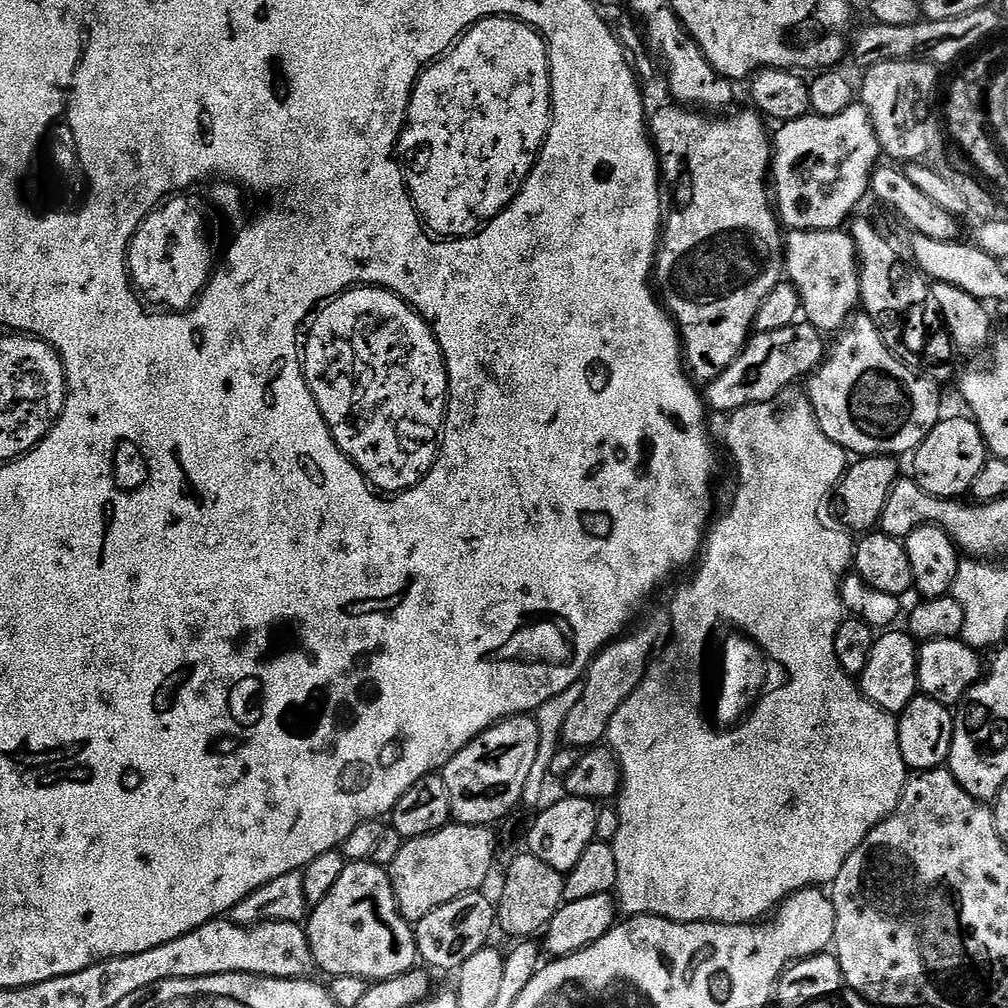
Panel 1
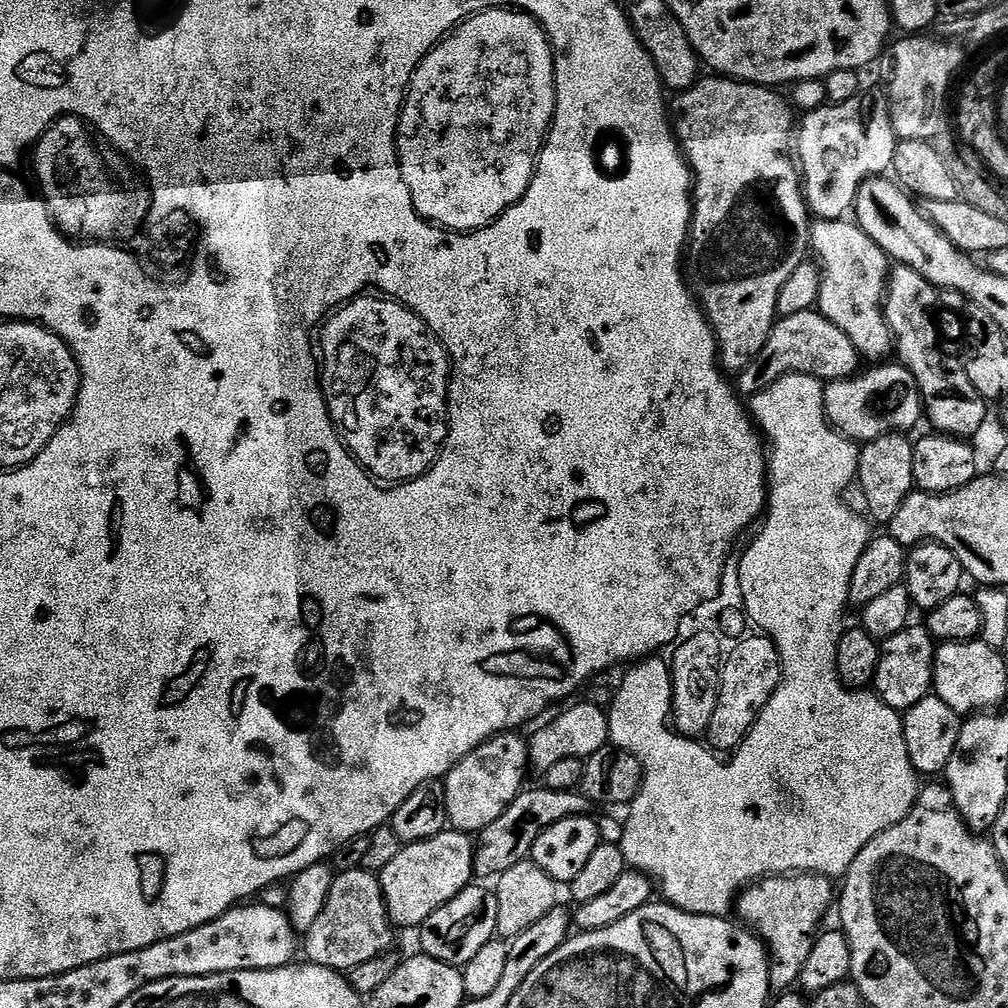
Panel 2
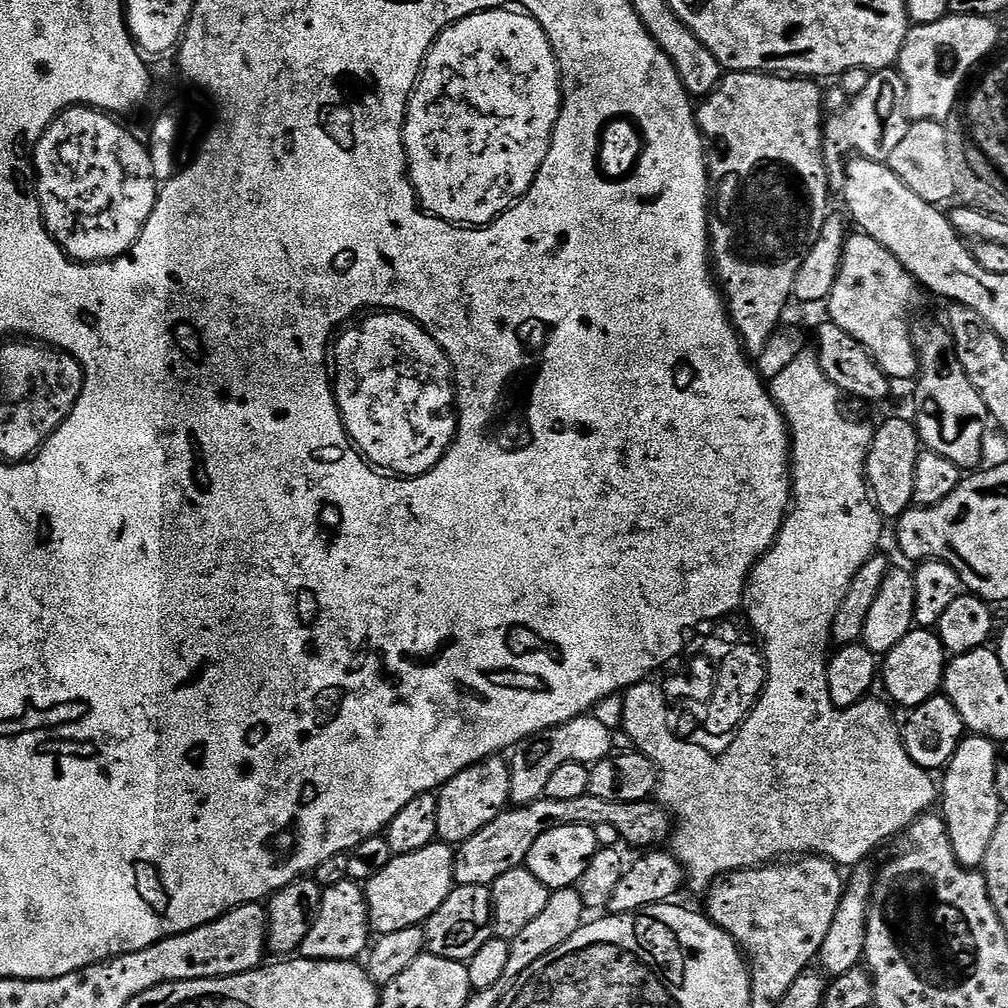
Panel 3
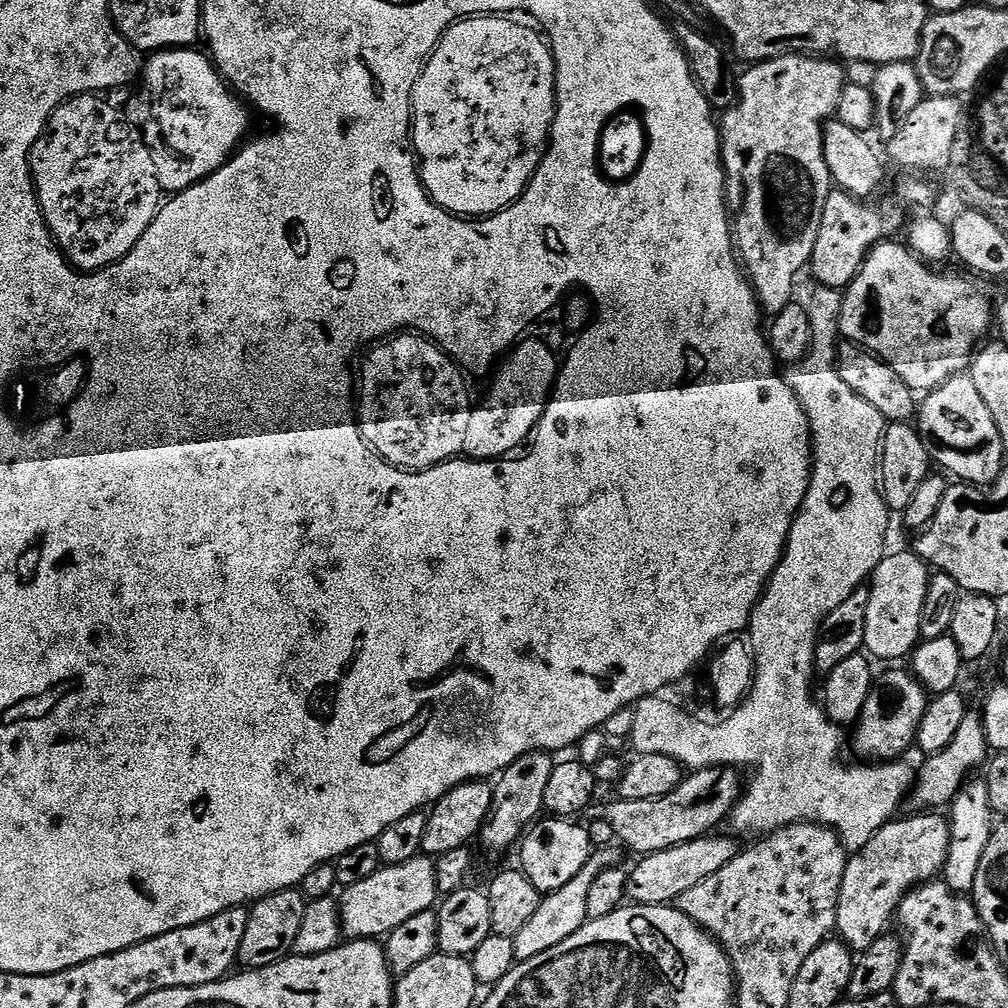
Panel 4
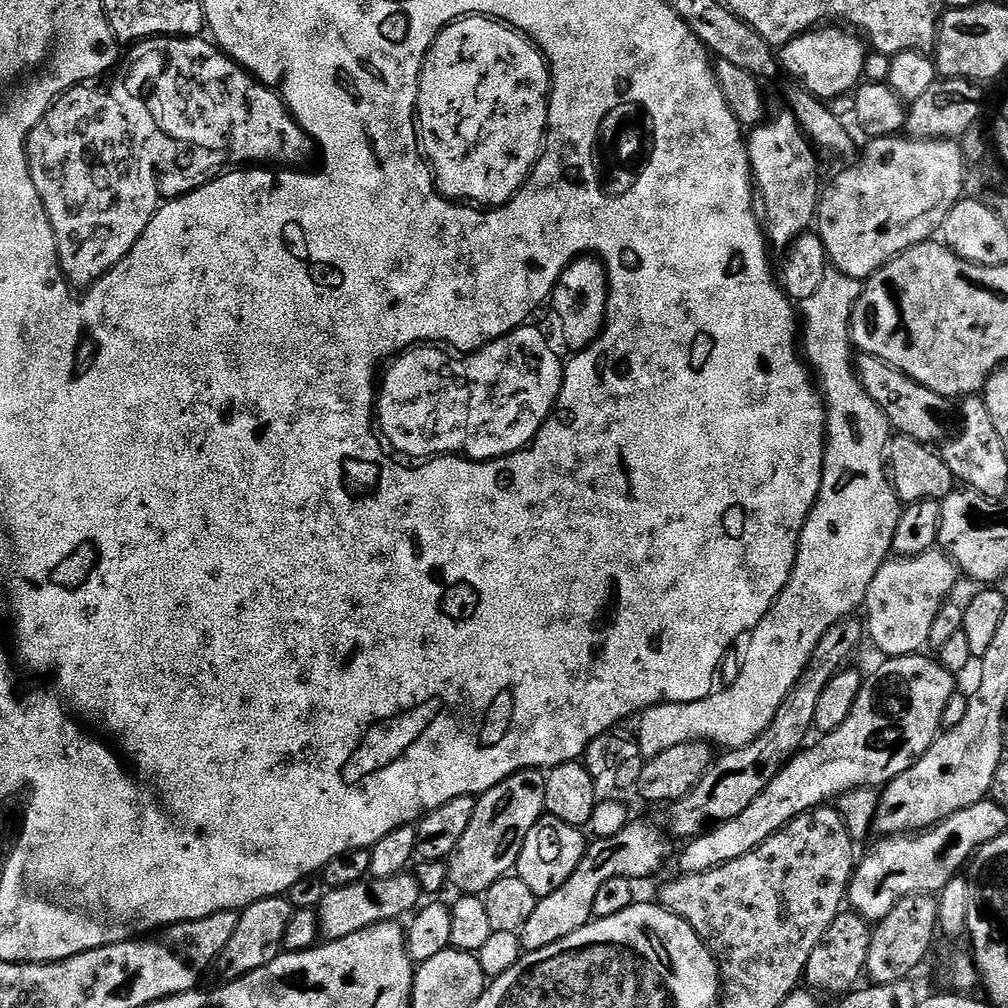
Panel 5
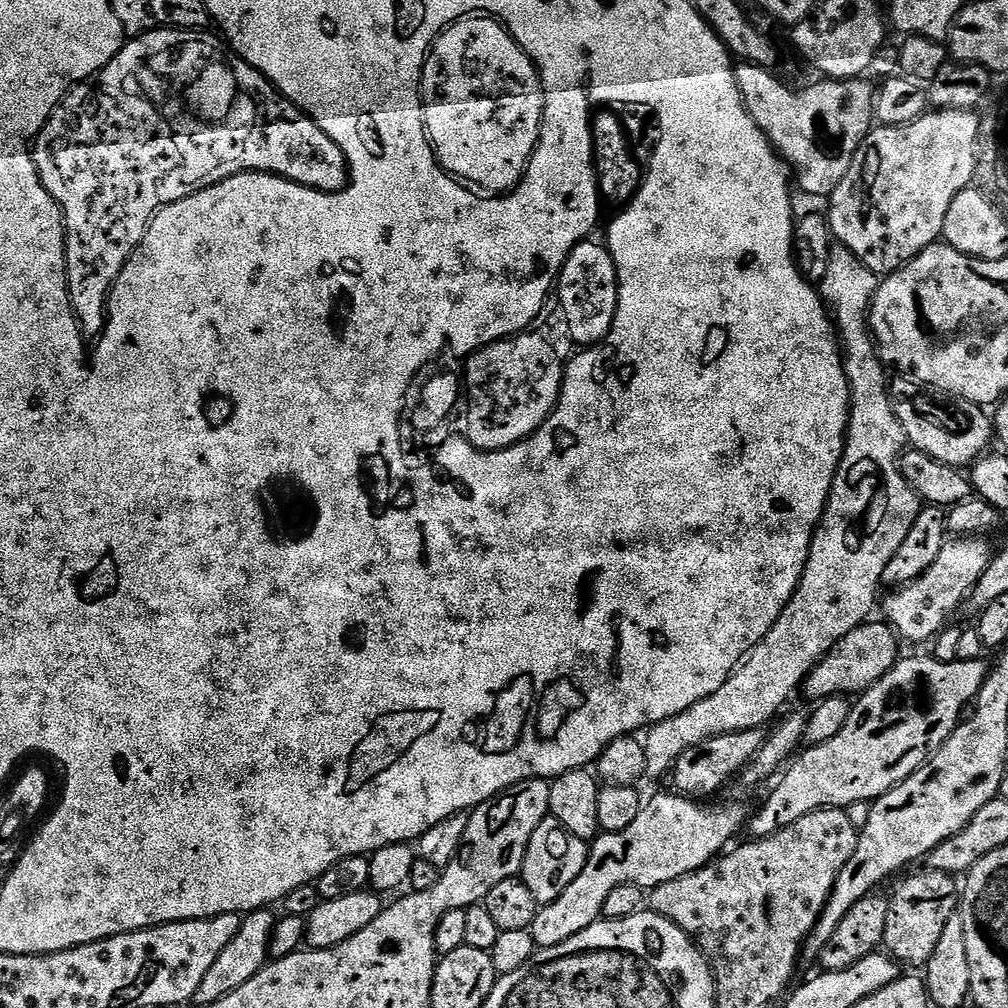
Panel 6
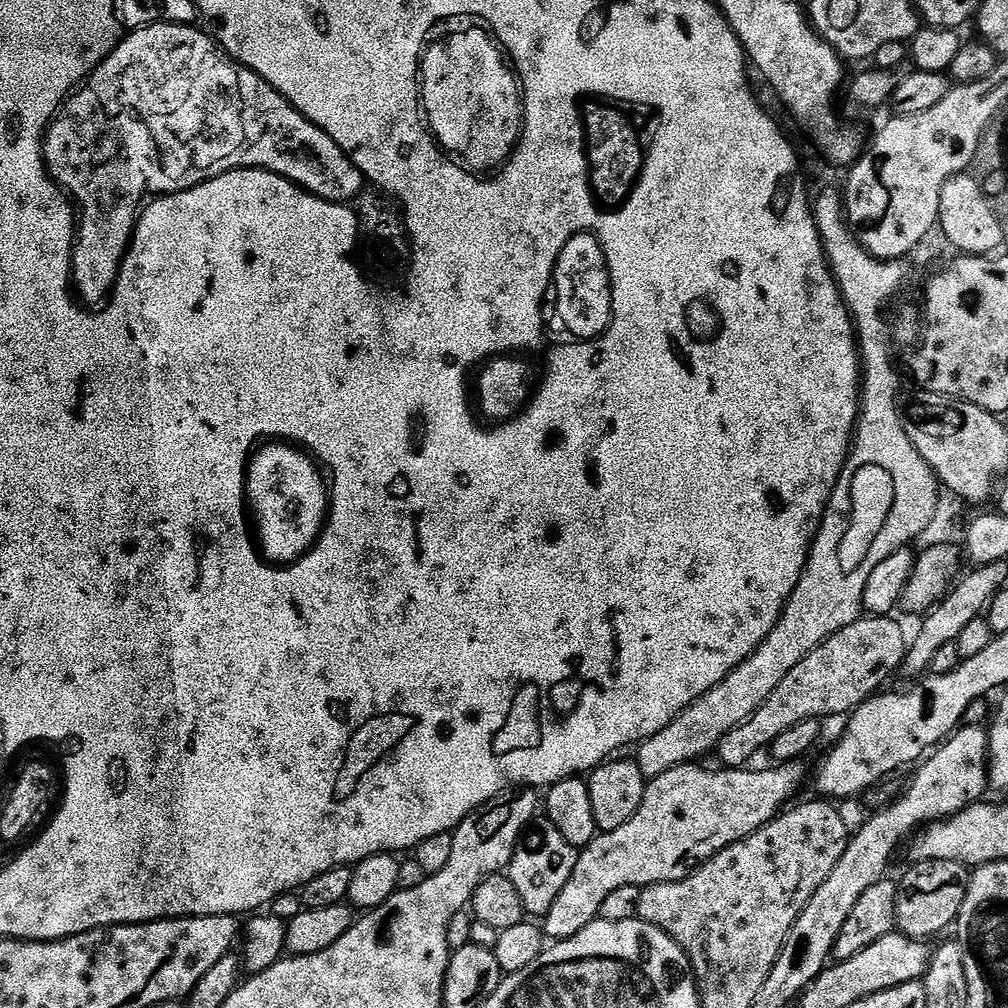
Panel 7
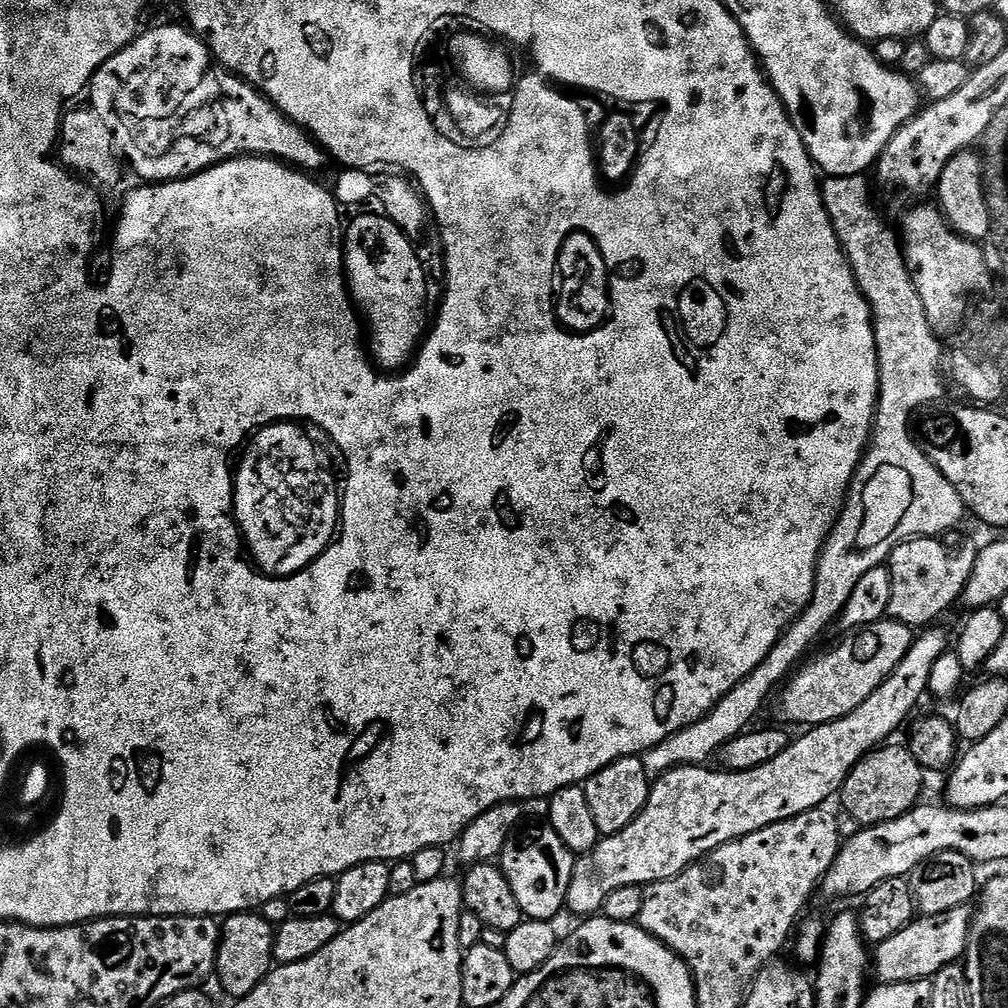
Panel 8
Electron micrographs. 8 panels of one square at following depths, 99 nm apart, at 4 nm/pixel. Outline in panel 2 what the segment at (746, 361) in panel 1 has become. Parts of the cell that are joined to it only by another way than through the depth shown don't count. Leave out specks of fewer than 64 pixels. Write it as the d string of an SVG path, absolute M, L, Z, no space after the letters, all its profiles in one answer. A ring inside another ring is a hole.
M809 310L777 319L766 346L762 346L758 355L739 373L738 392L741 397L751 398L787 372L805 372L807 376L831 382L847 380L861 368L862 357L854 342L850 342L850 338L846 338L846 334L842 334L842 330L838 330L838 326L834 326L819 310Z

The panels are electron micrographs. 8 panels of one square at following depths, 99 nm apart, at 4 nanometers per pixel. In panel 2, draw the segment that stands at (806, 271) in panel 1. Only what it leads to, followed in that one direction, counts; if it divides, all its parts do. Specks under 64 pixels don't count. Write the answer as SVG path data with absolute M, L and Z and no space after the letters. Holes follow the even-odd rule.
M848 218L817 219L810 228L810 252L813 257L816 255L816 260L820 263L820 268L818 267L818 275L821 279L819 312L834 326L838 326L838 330L842 330L842 334L846 334L850 342L854 342L854 346L865 361L883 361L887 357L884 355L888 351L891 353L894 348L894 338L888 328L883 309L890 269L887 254L880 249L878 242L874 242L874 238L870 238L870 234L866 234L859 224Z

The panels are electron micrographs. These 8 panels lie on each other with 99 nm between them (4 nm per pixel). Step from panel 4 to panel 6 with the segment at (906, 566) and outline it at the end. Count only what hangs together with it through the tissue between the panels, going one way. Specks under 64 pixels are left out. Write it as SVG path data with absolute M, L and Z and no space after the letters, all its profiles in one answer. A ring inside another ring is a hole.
M979 535L962 536L949 539L934 562L920 576L908 584L891 589L888 597L883 597L884 616L889 628L901 641L909 640L912 644L920 644L940 632L940 627L948 620L948 615L956 607L965 603L966 597L978 582L978 578L986 570L994 555L994 548L987 544L987 539Z

